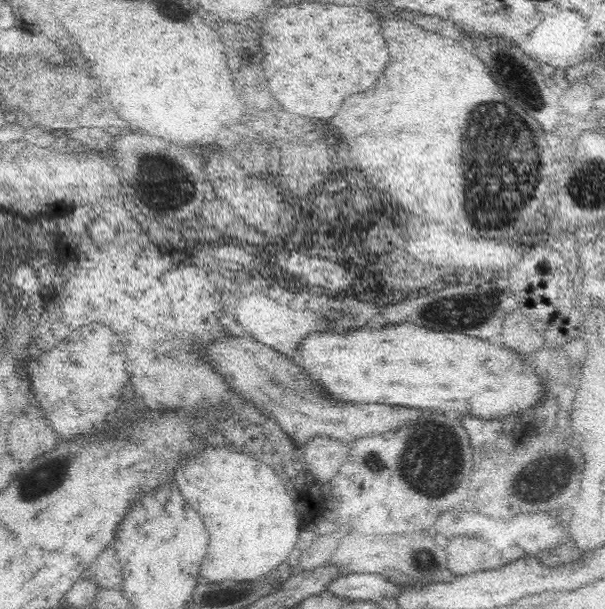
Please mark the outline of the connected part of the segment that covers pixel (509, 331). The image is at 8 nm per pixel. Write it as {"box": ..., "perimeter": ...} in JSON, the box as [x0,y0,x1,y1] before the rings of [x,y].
{"box":[501,310,547,354],"perimeter":[[[521,310],[511,311],[503,320],[501,343],[522,354],[547,348],[541,333],[531,325],[530,319]]]}

